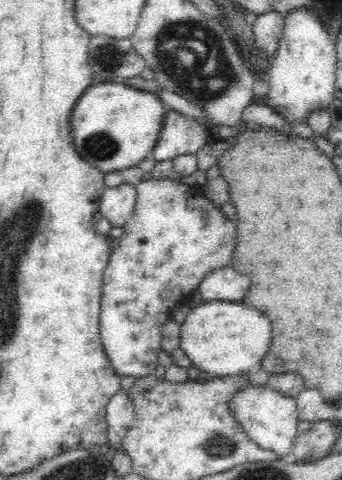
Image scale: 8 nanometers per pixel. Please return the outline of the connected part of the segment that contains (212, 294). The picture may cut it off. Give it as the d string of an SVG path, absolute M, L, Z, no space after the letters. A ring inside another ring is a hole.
M230 264L212 269L199 282L202 301L241 302L249 287L249 277L241 275Z

